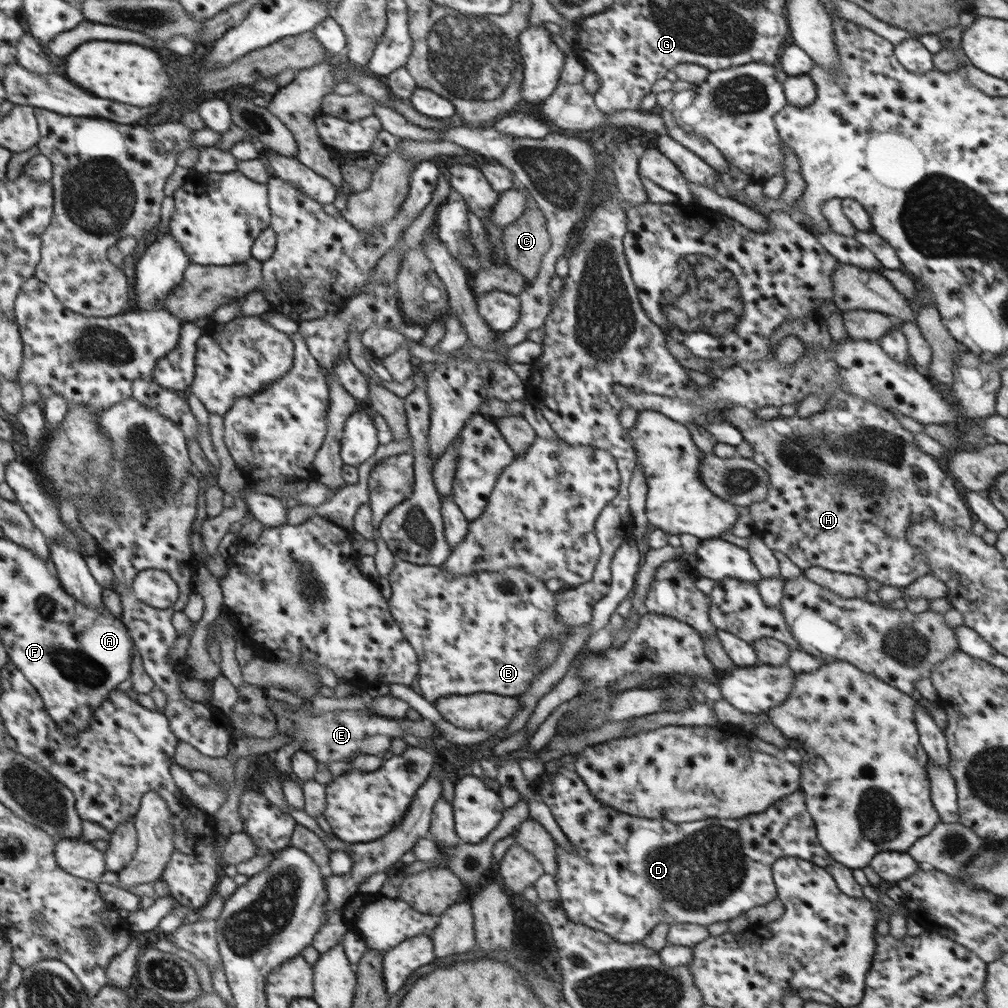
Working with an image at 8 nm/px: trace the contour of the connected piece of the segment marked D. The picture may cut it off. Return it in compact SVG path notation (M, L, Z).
M558 768L551 776L546 773L536 780L536 793L539 795L541 801L550 809L556 824L560 826L560 830L566 834L566 838L570 840L574 851L566 850L564 847L560 847L560 843L556 842L556 860L558 860L558 871L554 875L556 878L556 884L558 884L558 892L560 892L560 898L558 903L562 906L562 910L566 912L566 916L570 918L570 922L576 922L578 924L584 924L584 926L590 926L594 930L600 930L600 932L606 932L608 936L618 940L622 943L638 943L642 939L646 938L646 935L652 931L654 926L658 924L676 924L676 922L688 922L690 924L700 924L700 926L708 926L714 924L714 922L726 922L740 916L747 910L753 909L755 906L764 906L768 902L773 902L777 898L776 887L773 881L772 865L778 858L786 857L789 855L810 857L813 861L821 866L832 875L835 880L835 884L838 888L850 897L864 898L862 893L862 887L856 882L854 876L852 876L853 869L836 862L834 858L831 858L830 853L826 852L826 849L819 843L817 838L817 830L815 822L808 812L805 803L805 794L802 789L777 800L773 805L770 805L764 812L758 814L750 814L742 818L730 818L730 819L718 819L718 818L706 818L704 820L698 820L698 822L685 822L674 823L669 820L650 820L648 818L638 818L630 816L630 814L624 814L618 810L611 809L610 806L604 806L602 802L598 802L594 798L594 794L588 790L584 780L580 779L571 769Z

